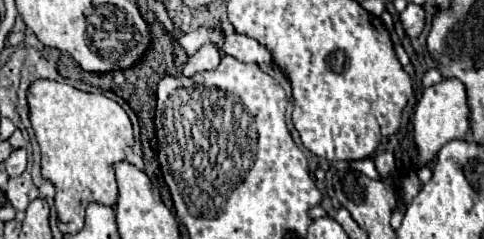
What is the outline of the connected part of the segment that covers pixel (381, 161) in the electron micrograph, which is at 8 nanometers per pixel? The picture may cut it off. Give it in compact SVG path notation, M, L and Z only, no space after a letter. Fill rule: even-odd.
M380 153L374 157L374 165L376 165L376 171L384 179L386 175L390 175L394 171L394 155L392 153Z

